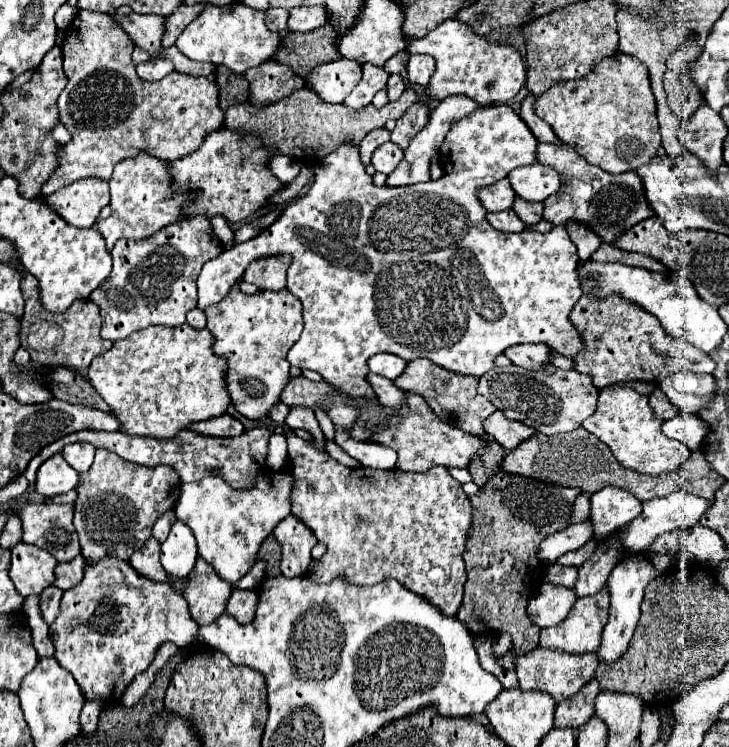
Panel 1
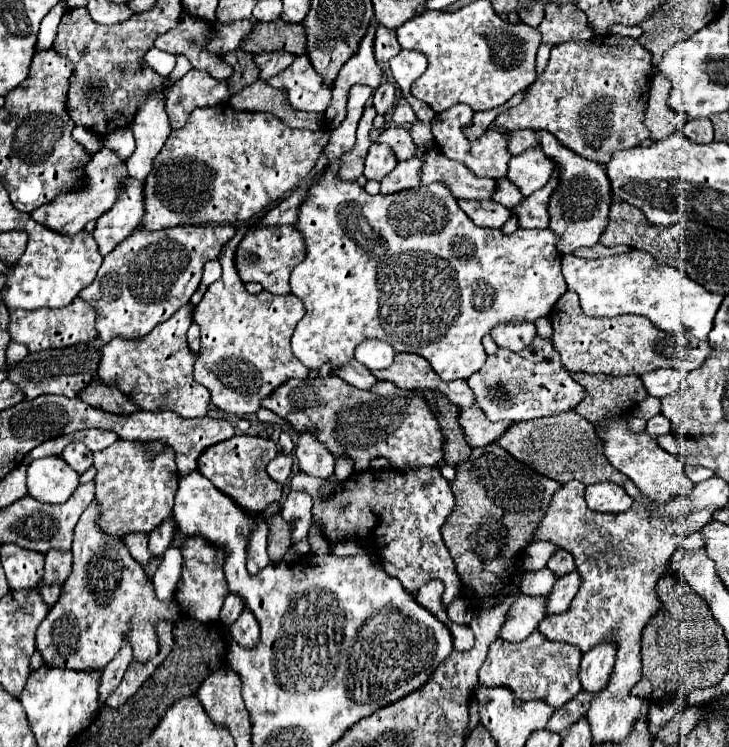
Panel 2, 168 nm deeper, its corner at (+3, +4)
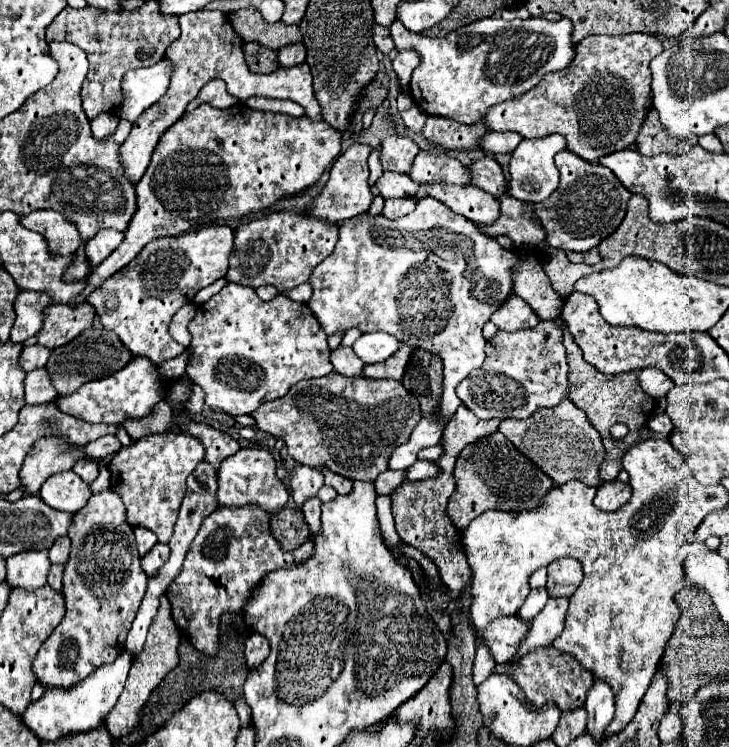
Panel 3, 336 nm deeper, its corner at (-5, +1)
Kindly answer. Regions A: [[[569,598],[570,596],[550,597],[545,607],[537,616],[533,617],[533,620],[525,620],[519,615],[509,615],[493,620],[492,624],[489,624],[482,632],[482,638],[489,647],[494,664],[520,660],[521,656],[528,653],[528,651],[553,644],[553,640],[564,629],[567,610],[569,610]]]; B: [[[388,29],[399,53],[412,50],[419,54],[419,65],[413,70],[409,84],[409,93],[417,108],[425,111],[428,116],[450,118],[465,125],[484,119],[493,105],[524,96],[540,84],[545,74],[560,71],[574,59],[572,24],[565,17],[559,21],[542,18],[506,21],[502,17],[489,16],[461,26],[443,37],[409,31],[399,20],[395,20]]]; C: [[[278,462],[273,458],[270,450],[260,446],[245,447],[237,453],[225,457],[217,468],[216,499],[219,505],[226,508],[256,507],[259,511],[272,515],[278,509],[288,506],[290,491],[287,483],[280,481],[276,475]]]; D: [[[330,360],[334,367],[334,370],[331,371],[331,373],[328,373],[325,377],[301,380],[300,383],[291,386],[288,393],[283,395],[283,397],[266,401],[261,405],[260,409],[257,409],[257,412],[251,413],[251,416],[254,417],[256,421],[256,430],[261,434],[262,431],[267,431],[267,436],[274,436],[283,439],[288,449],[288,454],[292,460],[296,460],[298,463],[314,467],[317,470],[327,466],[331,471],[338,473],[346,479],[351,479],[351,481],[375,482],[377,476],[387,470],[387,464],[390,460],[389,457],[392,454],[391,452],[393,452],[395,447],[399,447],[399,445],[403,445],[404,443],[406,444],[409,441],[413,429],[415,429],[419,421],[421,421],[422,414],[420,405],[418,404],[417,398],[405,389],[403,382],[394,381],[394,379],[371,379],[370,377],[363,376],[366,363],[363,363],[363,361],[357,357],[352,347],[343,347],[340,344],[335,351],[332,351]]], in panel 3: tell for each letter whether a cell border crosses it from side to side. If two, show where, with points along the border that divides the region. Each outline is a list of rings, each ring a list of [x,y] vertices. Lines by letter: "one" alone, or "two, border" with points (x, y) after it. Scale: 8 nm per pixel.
A: two, border (532, 620), (528, 632), (514, 655), (514, 659)
B: one
C: one
D: two, border (333, 370), (343, 376), (362, 376)

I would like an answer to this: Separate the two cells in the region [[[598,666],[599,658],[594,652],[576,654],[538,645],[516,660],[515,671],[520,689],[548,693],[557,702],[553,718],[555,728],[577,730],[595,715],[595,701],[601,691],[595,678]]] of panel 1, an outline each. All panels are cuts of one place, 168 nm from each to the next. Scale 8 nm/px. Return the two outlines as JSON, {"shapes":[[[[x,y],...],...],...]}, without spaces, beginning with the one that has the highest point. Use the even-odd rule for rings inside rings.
{"shapes":[[[[538,645],[535,650],[516,660],[515,671],[520,689],[548,693],[554,701],[560,703],[577,694],[582,686],[593,680],[598,666],[599,658],[594,652],[576,654]]],[[[596,678],[589,680],[577,694],[557,703],[553,723],[555,728],[580,729],[595,715],[595,701],[600,692]]]]}

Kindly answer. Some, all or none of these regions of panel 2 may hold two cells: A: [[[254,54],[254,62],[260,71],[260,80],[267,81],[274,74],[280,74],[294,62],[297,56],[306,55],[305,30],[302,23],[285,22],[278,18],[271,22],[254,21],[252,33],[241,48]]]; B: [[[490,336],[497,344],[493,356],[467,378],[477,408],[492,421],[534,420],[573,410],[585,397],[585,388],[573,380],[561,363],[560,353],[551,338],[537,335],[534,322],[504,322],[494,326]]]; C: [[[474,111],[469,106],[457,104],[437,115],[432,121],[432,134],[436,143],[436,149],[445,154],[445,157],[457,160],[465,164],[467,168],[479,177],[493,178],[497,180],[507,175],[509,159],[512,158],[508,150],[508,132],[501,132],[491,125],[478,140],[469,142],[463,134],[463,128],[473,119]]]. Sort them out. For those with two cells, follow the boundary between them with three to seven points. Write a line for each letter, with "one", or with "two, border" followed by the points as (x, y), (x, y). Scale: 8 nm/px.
A: two, border (254, 55), (264, 51), (282, 49), (285, 52), (290, 52), (295, 57)
B: two, border (536, 334), (522, 349), (509, 350), (504, 347), (498, 347)
C: one

